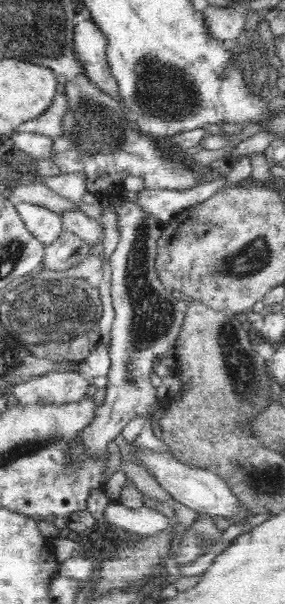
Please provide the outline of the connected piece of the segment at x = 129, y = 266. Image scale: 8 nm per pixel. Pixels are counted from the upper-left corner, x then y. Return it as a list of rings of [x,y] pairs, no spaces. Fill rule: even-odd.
[[[119,201],[113,208],[118,215],[120,240],[110,256],[115,317],[107,344],[109,371],[104,400],[100,405],[95,405],[93,421],[85,425],[71,441],[66,465],[76,469],[85,461],[105,462],[108,459],[107,445],[121,434],[129,421],[136,417],[151,417],[159,409],[161,403],[157,397],[157,387],[151,384],[151,373],[159,355],[170,353],[176,345],[188,309],[188,301],[179,302],[161,284],[154,265],[157,237],[161,237],[163,223],[143,212],[135,201]]]

